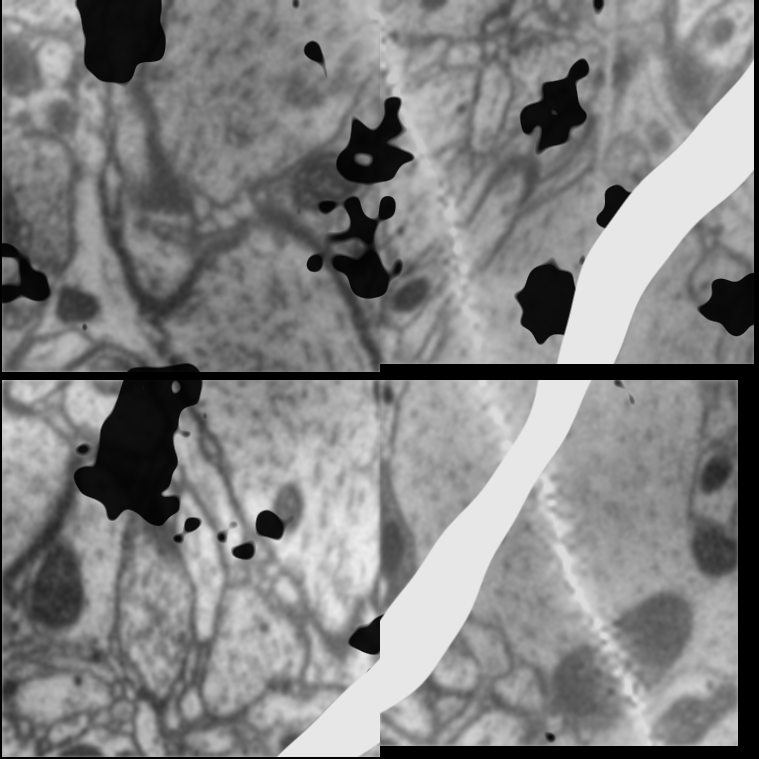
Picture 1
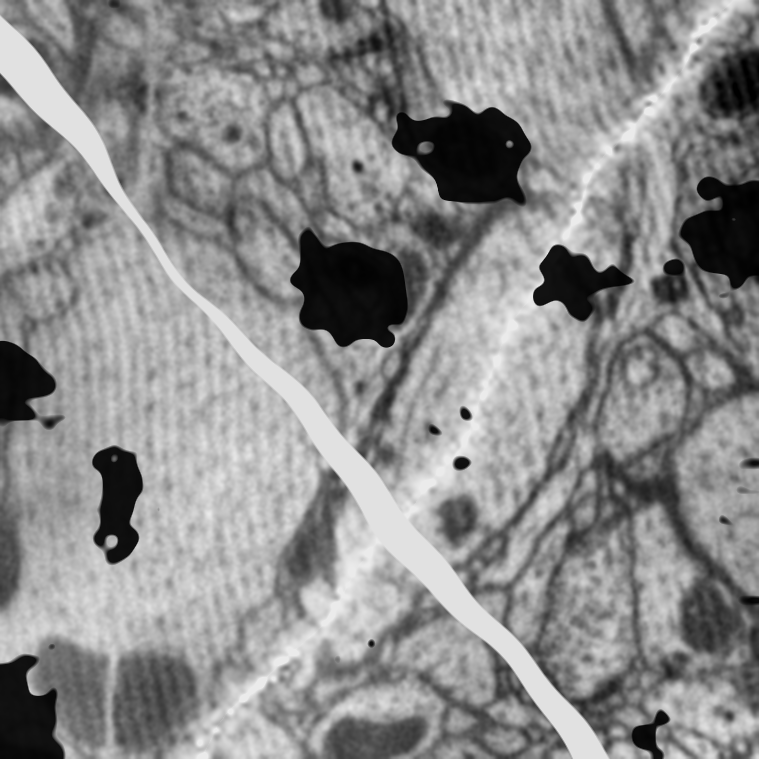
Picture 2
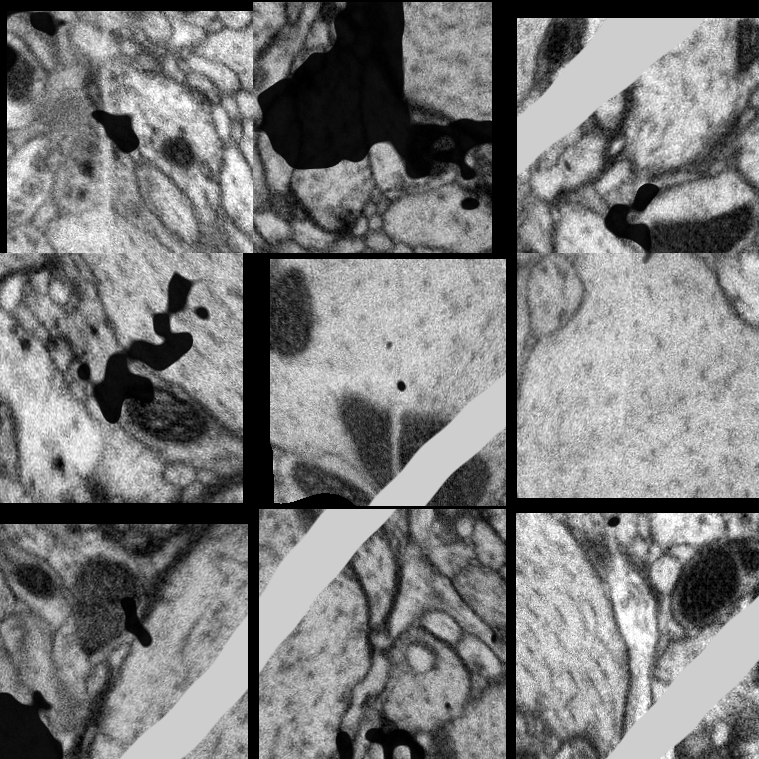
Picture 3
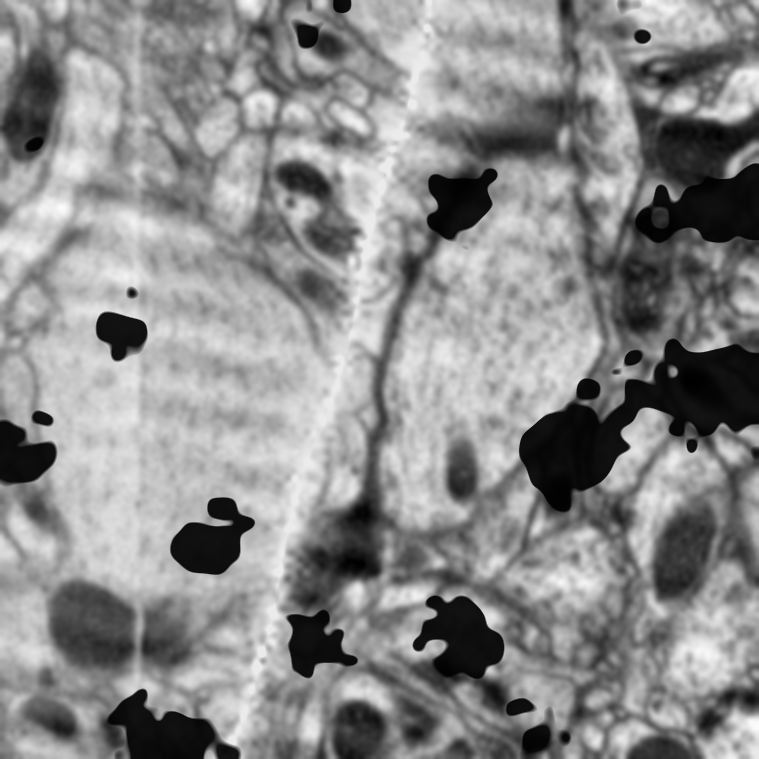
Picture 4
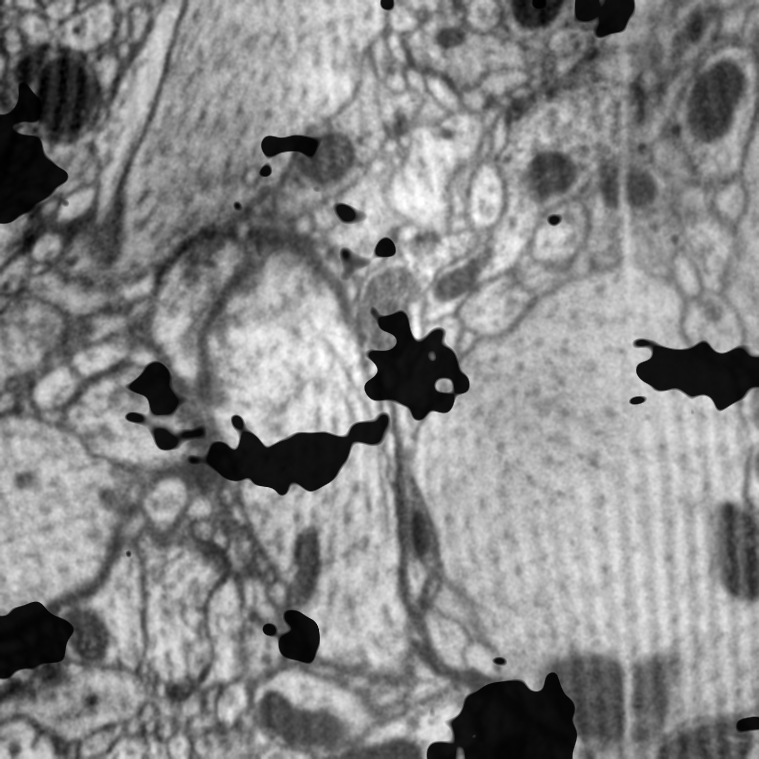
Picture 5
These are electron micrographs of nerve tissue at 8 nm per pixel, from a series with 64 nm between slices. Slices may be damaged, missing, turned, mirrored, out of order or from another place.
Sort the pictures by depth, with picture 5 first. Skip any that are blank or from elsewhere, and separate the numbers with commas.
5, 3, 2, 1, 4

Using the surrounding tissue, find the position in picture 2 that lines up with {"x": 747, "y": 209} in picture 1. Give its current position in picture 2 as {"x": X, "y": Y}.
{"x": 24, "y": 220}

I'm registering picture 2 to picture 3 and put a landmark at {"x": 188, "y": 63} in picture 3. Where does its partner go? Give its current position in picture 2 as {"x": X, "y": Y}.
{"x": 243, "y": 42}

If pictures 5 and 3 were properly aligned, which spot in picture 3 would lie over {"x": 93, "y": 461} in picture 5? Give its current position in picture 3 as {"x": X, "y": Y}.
{"x": 458, "y": 723}

